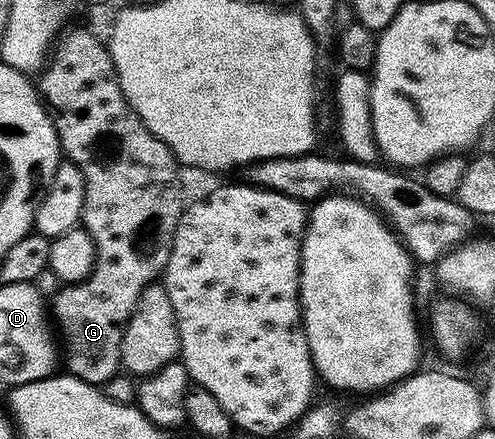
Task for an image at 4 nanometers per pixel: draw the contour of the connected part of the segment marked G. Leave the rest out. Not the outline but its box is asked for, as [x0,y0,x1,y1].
[38,28,186,386]

